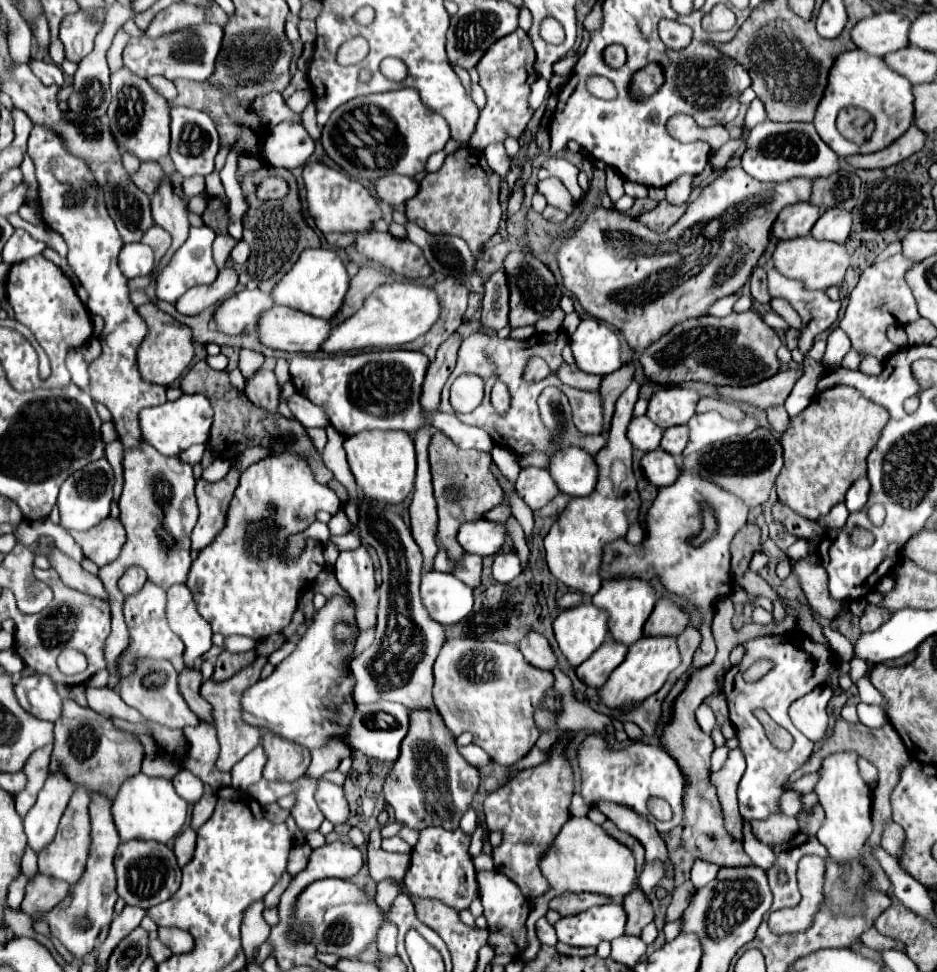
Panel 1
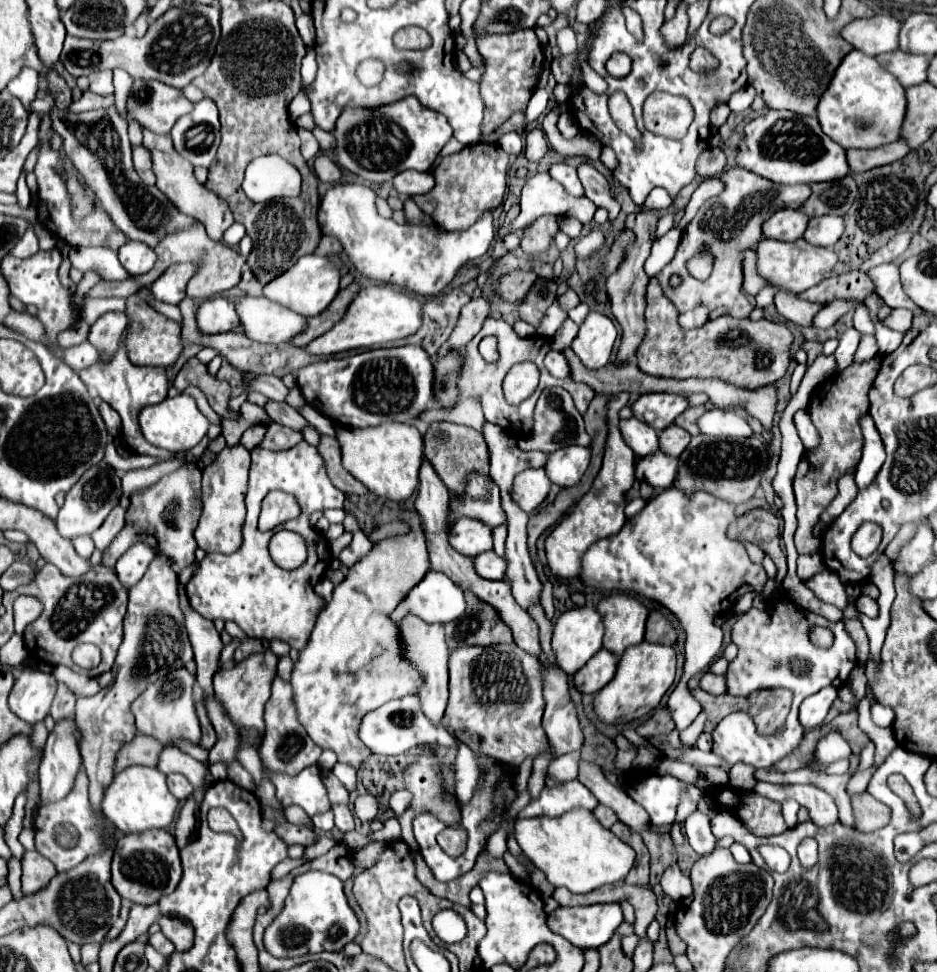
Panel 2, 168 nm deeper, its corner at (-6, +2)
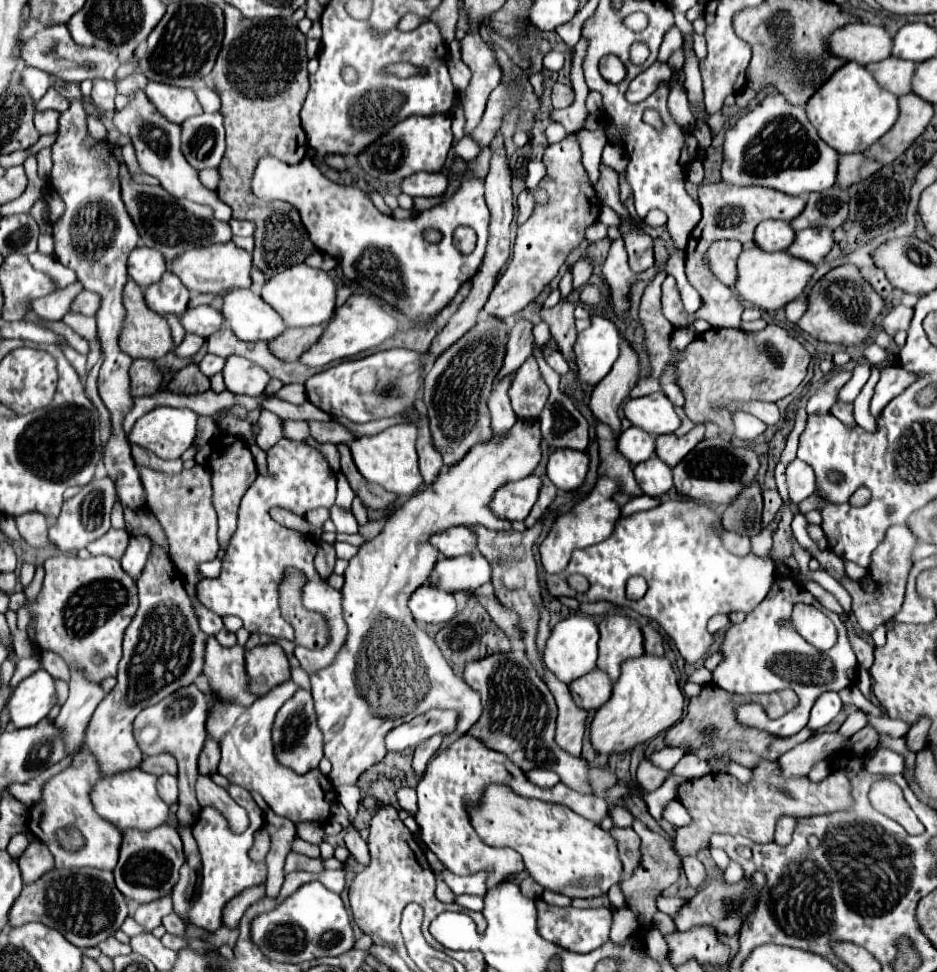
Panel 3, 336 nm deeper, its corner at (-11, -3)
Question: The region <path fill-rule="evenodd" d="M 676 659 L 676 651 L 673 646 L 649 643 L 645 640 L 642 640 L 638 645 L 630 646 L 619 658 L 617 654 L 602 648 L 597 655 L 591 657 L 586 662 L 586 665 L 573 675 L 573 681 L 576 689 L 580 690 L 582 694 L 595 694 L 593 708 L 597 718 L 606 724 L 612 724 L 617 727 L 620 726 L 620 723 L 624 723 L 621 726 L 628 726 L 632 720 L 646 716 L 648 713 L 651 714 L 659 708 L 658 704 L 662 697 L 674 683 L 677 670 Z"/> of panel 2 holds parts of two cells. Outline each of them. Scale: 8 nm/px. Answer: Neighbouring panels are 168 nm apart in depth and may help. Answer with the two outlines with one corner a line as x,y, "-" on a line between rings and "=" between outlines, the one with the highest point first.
642,640
640,644
630,646
629,649
626,649
624,654
619,657
616,675
614,675
612,681
600,689
598,693
595,693
593,708
597,718
606,724
612,724
617,727
620,726
620,723
624,723
621,726
628,726
632,720
636,720
657,710
662,697
664,697
666,691
668,691
670,686
674,683
677,670
676,659
675,648
671,645
649,643
648,641
=
602,648
597,655
591,657
586,665
574,676
576,689
582,694
595,694
608,685
616,675
619,658
617,654

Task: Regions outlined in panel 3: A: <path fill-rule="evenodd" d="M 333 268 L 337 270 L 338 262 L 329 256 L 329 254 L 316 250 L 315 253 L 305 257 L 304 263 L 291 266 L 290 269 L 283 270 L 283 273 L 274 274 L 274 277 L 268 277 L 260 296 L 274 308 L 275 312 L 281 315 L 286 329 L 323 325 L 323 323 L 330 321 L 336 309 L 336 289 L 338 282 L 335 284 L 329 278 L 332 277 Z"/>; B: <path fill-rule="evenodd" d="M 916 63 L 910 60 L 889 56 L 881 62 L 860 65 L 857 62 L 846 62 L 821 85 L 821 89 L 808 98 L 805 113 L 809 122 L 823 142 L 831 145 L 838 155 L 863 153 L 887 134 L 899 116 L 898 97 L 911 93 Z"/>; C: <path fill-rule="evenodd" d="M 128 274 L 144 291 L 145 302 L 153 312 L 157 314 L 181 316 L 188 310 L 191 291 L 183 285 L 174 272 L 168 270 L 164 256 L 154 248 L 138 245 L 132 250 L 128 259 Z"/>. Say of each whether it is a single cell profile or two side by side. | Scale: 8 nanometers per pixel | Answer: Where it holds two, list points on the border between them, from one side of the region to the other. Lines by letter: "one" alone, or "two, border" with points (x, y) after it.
A: two, border (304, 263), (317, 268), (330, 273)
B: two, border (864, 65), (870, 75), (884, 89), (889, 90), (897, 97)
C: two, border (167, 270), (157, 281), (143, 289)

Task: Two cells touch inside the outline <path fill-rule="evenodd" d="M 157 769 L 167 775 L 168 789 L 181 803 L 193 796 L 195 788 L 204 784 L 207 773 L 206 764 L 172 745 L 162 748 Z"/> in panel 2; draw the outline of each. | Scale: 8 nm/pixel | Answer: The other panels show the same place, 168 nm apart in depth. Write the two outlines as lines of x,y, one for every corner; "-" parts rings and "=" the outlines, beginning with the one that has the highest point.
165,746
158,758
157,769
166,775
182,774
195,788
204,784
207,773
206,764
197,761
193,756
183,753
180,748
=
182,774
167,775
167,782
171,795
177,797
181,803
186,802
195,793
195,787

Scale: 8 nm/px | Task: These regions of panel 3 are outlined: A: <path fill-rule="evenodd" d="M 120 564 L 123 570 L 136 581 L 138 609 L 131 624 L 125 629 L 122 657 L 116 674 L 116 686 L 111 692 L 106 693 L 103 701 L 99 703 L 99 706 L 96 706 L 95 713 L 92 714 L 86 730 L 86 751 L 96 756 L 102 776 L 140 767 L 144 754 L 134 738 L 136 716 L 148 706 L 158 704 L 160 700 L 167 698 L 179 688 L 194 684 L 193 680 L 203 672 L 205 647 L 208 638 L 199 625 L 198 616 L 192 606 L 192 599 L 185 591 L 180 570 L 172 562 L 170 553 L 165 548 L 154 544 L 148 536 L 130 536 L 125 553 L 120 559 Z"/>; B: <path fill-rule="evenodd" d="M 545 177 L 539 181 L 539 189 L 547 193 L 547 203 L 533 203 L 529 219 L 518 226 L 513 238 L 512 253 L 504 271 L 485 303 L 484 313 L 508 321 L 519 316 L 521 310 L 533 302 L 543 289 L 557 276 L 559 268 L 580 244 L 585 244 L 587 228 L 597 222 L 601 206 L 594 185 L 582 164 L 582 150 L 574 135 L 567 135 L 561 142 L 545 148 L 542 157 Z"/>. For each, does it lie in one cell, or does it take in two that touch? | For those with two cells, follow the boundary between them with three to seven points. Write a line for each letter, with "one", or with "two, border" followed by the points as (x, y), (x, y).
A: two, border (152, 542), (146, 562), (136, 580)
B: one

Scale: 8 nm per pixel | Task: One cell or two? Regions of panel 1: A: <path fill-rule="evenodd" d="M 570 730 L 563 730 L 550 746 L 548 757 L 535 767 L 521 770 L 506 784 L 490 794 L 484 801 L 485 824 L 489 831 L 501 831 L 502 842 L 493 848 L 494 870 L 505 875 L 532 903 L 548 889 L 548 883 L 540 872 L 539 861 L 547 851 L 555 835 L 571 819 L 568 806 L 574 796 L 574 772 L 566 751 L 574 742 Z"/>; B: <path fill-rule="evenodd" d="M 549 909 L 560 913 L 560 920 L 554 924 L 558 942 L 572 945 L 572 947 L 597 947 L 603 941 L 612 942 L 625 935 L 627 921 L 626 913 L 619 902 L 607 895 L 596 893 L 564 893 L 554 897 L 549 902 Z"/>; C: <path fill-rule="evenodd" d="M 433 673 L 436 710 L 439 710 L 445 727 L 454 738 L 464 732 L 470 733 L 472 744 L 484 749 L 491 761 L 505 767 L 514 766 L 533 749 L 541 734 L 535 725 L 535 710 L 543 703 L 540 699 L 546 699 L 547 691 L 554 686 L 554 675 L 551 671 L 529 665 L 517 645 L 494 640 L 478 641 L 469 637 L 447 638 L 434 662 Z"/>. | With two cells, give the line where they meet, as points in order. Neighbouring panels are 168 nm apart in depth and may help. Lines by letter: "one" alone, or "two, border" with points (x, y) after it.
A: one
B: two, border (612, 902), (601, 903), (575, 914), (561, 917)
C: one

